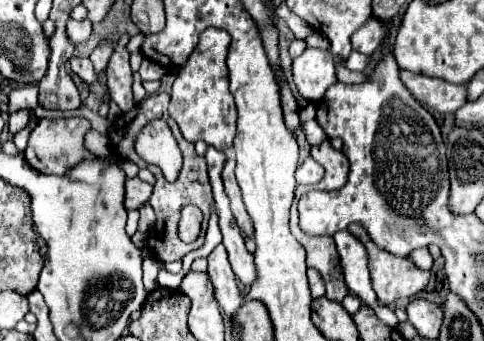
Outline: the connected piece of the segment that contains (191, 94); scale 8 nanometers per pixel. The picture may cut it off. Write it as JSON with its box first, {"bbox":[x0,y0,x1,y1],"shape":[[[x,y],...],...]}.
{"bbox":[170,27,236,149],"shape":[[[216,27],[206,29],[200,35],[200,43],[192,51],[186,65],[180,67],[176,81],[172,85],[172,101],[170,101],[170,117],[178,123],[182,135],[196,143],[206,141],[216,149],[232,147],[236,135],[236,105],[234,97],[228,89],[228,49],[230,49],[230,35]]]}

